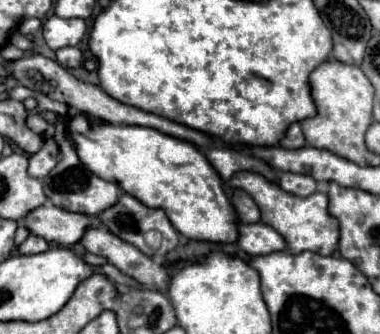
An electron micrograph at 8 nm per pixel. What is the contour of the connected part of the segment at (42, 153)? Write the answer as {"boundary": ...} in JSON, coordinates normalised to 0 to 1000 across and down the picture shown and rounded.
{"boundary":[[[129,410],[129,416],[118,416],[113,440],[76,470],[76,506],[71,506],[71,518],[82,530],[92,530],[92,536],[113,536],[150,494],[150,476],[155,476],[155,440]]]}

